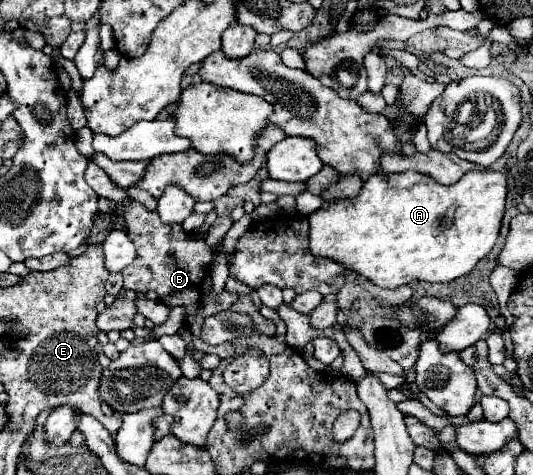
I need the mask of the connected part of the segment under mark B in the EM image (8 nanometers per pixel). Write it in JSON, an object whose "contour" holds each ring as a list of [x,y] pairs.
{"contour":[[[130,201],[128,205],[128,219],[126,219],[126,231],[130,241],[136,245],[136,259],[130,267],[126,267],[124,275],[124,287],[132,289],[132,291],[156,291],[160,301],[166,303],[168,307],[174,305],[186,305],[186,323],[194,335],[194,345],[198,351],[202,353],[216,353],[222,359],[234,357],[234,347],[232,343],[222,343],[222,345],[208,345],[200,339],[200,331],[202,331],[202,323],[206,317],[218,315],[220,311],[230,311],[234,309],[236,313],[248,313],[252,317],[252,321],[262,327],[262,335],[272,337],[276,331],[276,325],[268,319],[264,319],[258,309],[254,307],[252,299],[248,295],[236,295],[236,293],[228,293],[222,291],[220,295],[216,295],[212,291],[212,279],[210,279],[210,255],[212,249],[206,247],[204,241],[194,241],[188,233],[184,233],[182,227],[170,227],[164,225],[158,219],[158,213],[150,213],[146,211],[144,205],[140,205],[138,201]]]}

